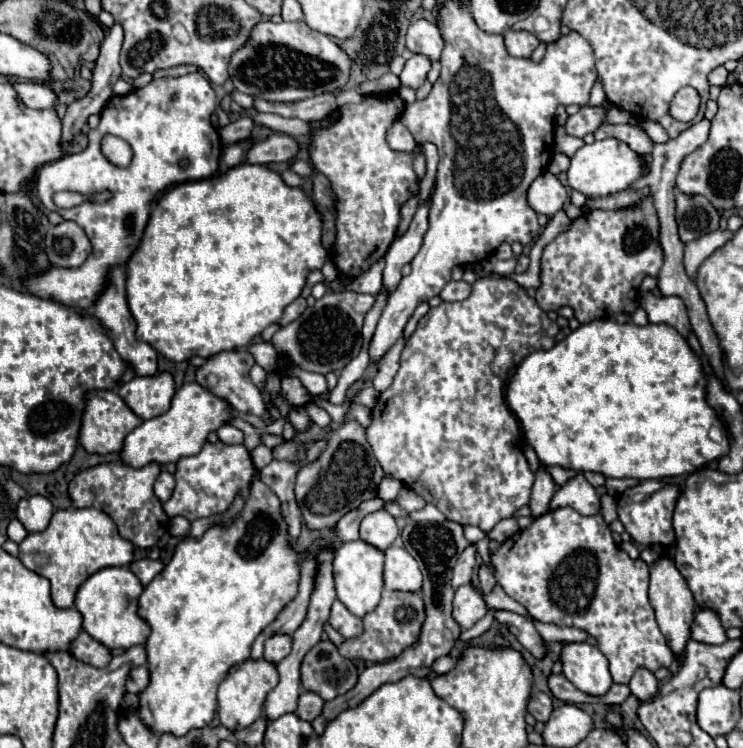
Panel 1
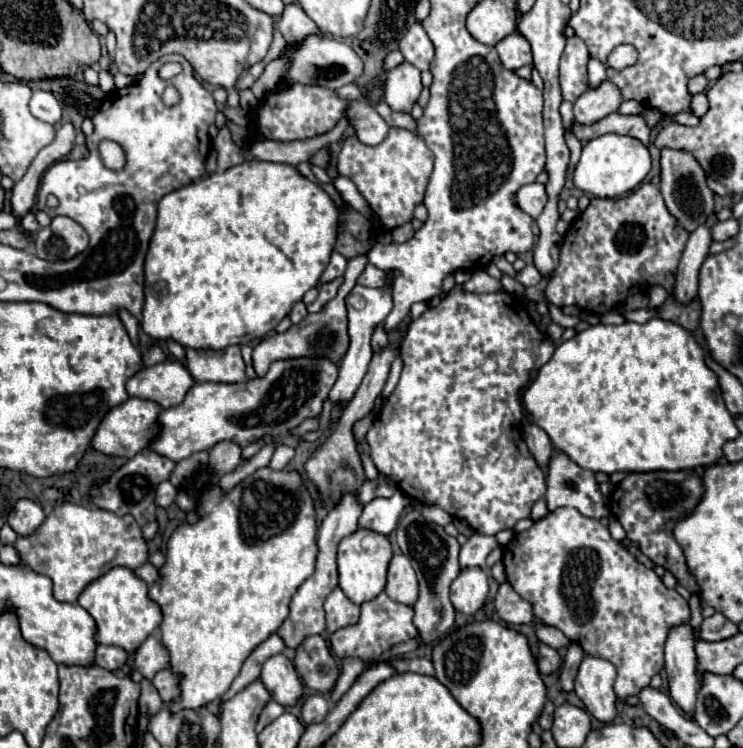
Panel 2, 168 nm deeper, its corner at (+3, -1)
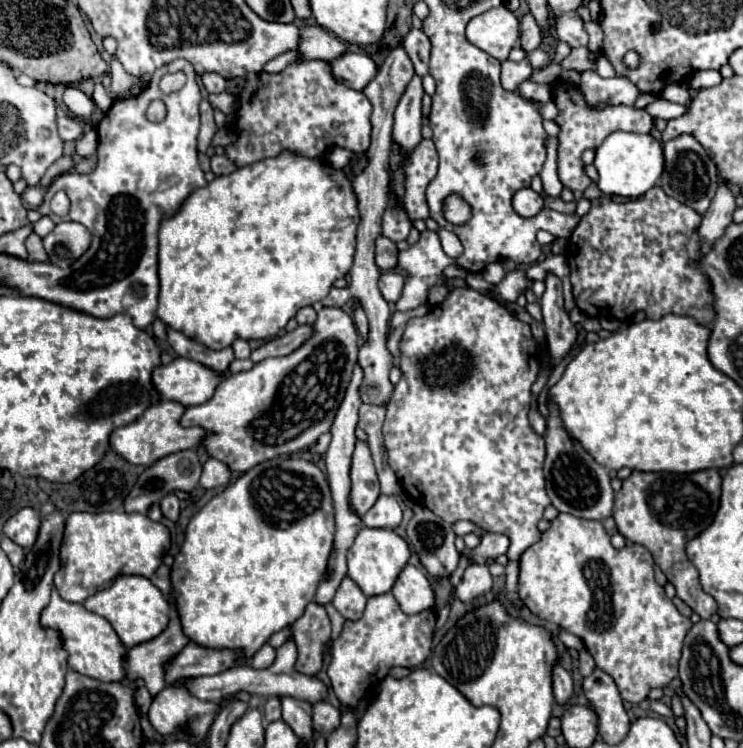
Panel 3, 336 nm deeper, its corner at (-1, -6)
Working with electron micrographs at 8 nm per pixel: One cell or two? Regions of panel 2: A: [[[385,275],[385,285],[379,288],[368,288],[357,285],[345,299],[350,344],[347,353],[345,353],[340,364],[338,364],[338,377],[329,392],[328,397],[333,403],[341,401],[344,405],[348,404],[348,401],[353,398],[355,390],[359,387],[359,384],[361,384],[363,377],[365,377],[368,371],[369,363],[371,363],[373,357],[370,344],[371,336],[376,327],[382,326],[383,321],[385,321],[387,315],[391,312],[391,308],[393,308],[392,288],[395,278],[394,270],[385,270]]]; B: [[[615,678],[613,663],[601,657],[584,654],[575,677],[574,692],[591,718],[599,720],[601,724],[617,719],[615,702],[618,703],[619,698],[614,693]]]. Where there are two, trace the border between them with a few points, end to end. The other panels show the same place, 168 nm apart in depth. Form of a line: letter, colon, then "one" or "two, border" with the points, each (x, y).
A: one
B: one

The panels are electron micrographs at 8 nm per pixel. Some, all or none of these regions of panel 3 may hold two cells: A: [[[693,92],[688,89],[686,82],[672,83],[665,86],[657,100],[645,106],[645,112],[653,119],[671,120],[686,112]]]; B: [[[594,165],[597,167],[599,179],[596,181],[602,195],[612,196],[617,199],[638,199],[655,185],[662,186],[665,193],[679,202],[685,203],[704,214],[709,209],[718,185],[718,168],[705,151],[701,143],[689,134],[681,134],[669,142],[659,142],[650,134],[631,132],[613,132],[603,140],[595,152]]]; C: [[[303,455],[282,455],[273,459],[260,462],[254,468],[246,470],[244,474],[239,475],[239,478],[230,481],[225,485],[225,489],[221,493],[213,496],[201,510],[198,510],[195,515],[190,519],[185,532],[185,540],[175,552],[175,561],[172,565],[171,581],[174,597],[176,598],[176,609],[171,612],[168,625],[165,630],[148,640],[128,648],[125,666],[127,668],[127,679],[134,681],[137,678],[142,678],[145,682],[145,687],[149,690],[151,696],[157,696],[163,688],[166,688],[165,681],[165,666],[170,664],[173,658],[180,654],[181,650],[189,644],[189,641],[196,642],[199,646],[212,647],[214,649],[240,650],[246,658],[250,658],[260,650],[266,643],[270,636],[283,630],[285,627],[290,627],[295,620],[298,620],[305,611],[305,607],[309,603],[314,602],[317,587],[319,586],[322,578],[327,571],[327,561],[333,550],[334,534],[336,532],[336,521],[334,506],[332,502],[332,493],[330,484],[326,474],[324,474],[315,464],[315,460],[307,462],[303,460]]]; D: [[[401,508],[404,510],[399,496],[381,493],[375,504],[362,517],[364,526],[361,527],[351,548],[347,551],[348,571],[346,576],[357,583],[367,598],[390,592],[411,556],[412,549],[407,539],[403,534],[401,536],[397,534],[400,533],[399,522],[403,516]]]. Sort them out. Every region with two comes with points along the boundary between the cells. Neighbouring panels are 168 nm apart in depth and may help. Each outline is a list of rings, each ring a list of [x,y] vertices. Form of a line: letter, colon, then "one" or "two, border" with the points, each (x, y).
A: two, border (659, 96), (672, 101), (685, 105)
B: two, border (663, 143), (664, 166), (658, 181), (659, 183)
C: two, border (174, 611), (180, 620), (182, 632), (189, 640)
D: two, border (364, 526), (395, 528), (398, 530)

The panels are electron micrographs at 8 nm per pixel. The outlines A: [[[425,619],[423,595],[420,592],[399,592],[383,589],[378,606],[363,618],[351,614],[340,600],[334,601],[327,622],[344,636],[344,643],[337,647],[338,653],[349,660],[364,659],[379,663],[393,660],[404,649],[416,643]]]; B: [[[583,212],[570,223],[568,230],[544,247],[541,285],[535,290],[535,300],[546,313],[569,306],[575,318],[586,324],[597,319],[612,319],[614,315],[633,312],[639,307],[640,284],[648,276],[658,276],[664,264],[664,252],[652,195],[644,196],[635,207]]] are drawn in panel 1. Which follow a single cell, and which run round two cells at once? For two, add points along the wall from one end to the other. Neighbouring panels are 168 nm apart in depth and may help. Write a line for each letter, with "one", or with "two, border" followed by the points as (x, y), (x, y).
A: two, border (363, 618), (361, 632), (345, 640)
B: one

